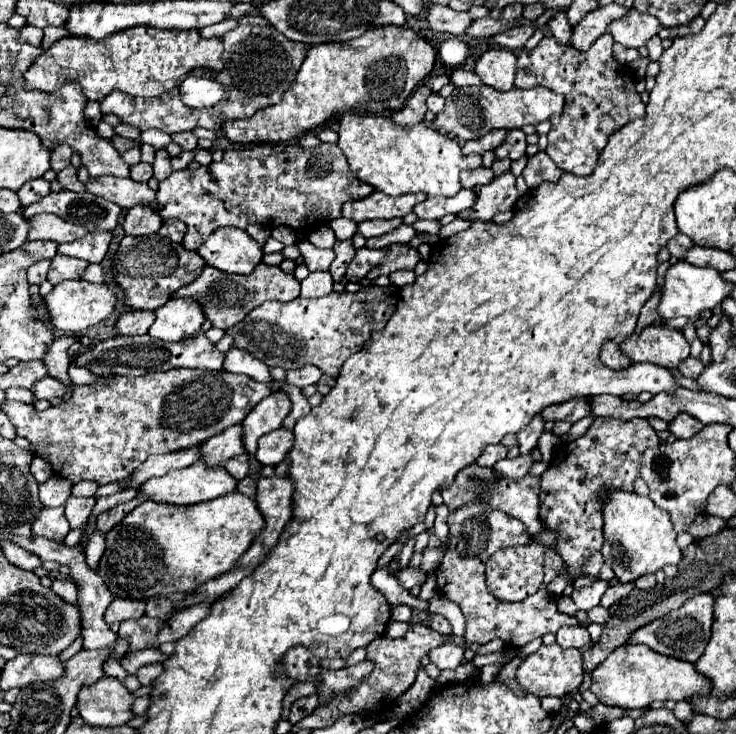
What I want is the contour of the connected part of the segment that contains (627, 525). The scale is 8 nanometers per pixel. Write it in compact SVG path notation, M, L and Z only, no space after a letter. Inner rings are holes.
M610 490L602 516L604 546L600 552L620 582L634 582L644 574L656 574L666 564L678 564L682 560L682 550L676 544L678 534L670 522L668 512L656 508L648 496Z

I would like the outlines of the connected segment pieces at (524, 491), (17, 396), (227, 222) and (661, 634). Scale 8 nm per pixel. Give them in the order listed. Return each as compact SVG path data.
M468 464L468 468L464 468L456 474L456 480L448 488L442 488L442 498L444 498L444 504L450 508L450 512L456 512L460 506L464 506L476 498L486 500L492 508L502 510L502 512L518 518L520 522L524 522L530 536L538 536L542 544L550 546L556 536L552 536L552 532L544 532L544 528L542 528L542 522L538 518L538 506L540 506L538 494L540 494L540 478L524 476L520 480L504 480L504 478L498 478L492 472L492 468L482 468L478 464Z
M10 388L10 392L6 392L6 398L16 400L16 402L26 402L26 404L34 404L36 396L32 390L22 390L22 388Z
M254 144L252 148L228 148L220 162L200 166L198 170L178 170L158 184L158 194L150 208L160 218L182 220L188 230L184 236L184 248L198 250L204 240L222 226L234 226L246 230L248 224L260 224L268 228L290 226L290 228L316 228L334 218L340 218L340 208L344 202L360 200L372 194L374 188L356 180L348 168L346 156L336 144L320 144L316 148L302 148L300 144Z
M700 594L696 598L686 600L678 610L672 610L670 614L662 616L660 620L650 622L644 628L636 630L636 634L632 634L628 642L630 644L646 644L658 654L672 656L672 658L686 660L686 662L694 664L702 656L702 652L710 640L712 622L714 622L714 596Z

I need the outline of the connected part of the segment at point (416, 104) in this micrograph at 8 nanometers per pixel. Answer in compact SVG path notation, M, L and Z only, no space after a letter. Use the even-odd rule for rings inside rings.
M418 86L414 90L414 94L408 98L406 106L398 112L392 114L392 122L400 124L400 126L414 126L418 122L424 120L424 114L426 114L426 98L430 96L430 88L428 86Z

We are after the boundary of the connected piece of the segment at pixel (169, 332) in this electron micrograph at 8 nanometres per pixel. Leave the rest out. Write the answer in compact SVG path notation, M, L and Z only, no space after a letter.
M192 298L168 300L154 312L156 320L150 326L148 334L152 334L154 340L162 342L178 342L188 336L194 336L200 332L200 326L206 320L202 308Z

